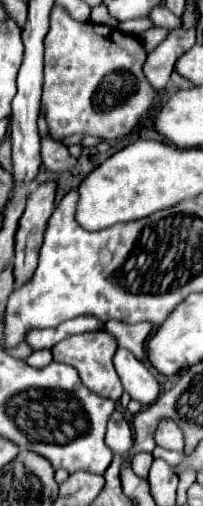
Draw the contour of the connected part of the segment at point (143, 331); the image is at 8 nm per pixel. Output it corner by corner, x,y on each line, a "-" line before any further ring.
107,321
105,329
109,333
115,335
119,347
127,347
137,359
145,359
145,341
153,331
153,323
135,323
135,325
127,325
121,321

